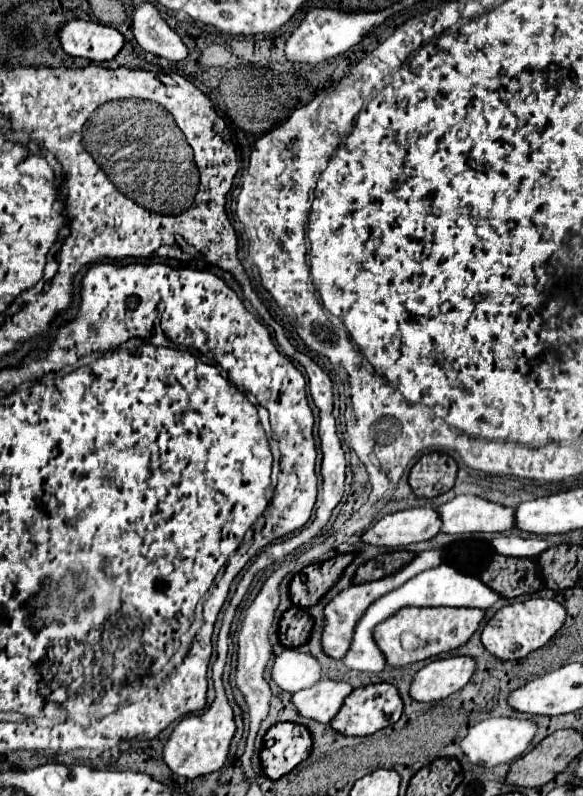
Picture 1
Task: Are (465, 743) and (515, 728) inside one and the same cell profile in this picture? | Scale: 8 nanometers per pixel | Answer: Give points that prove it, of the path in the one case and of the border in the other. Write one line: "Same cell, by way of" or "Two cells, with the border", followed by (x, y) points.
Same cell, by way of (488, 737)

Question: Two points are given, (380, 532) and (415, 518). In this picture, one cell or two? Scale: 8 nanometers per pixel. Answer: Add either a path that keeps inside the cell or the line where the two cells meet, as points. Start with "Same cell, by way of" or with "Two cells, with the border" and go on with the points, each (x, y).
Same cell, by way of (400, 527)

